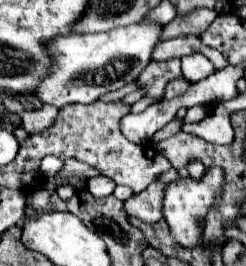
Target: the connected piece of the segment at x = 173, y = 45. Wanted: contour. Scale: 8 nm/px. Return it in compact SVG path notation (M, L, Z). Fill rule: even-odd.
M195 35L175 37L175 39L169 39L163 45L159 45L153 51L153 59L163 61L163 59L169 59L169 57L183 57L183 55L189 55L189 53L201 49L201 45L203 45L201 39L195 37Z

